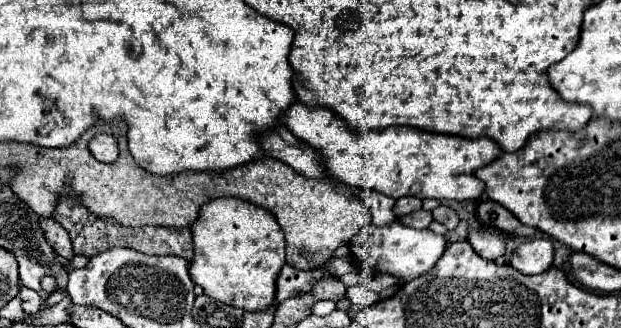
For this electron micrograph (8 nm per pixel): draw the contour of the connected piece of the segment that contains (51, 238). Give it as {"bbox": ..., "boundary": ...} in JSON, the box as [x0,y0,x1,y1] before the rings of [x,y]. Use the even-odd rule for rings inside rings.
{"bbox":[39,218,73,258],"boundary":[[[39,218],[39,228],[43,230],[43,236],[45,240],[49,242],[49,246],[63,258],[73,258],[73,248],[71,248],[71,242],[69,242],[69,234],[67,230],[55,222],[53,218]]]}

